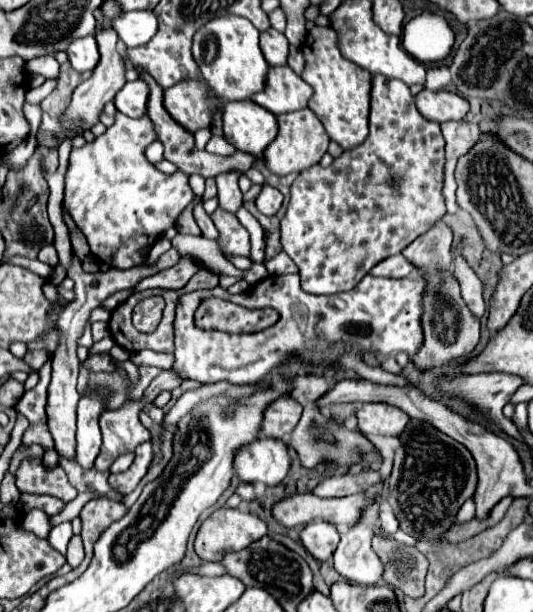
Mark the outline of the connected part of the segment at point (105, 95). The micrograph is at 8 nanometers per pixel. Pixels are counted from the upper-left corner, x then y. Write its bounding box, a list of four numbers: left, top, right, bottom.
[56,29,126,143]

